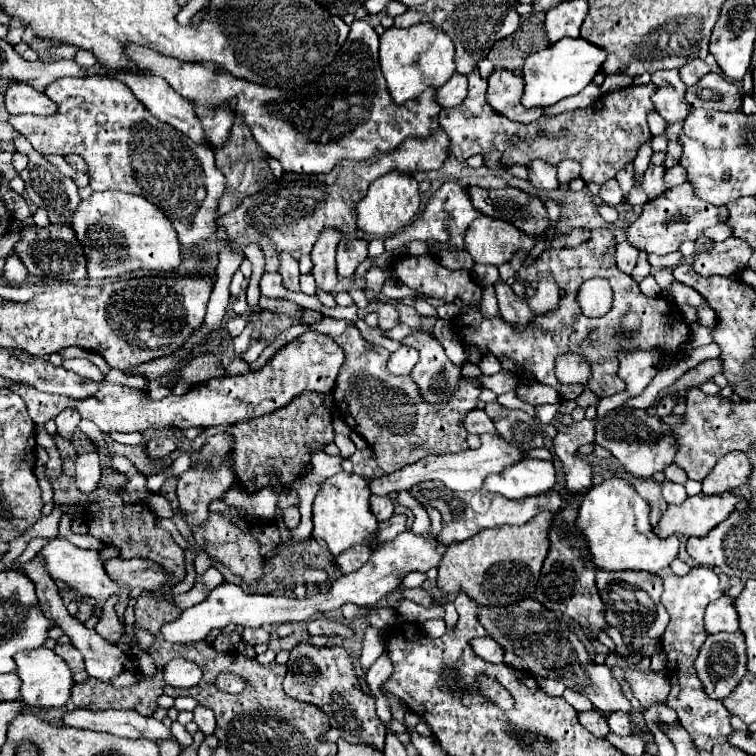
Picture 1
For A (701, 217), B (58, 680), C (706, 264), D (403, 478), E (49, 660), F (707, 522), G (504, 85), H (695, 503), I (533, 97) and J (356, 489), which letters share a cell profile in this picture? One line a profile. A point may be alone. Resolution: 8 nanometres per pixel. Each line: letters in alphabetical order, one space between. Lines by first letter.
A
B E
C
D
F H
G
I
J

